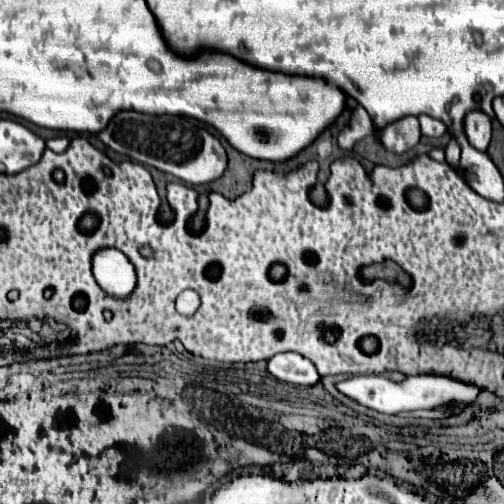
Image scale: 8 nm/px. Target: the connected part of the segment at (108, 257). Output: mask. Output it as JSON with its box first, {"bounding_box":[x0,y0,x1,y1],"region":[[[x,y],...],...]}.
{"bounding_box":[92,249,136,299],"region":[[[118,249],[98,251],[92,257],[92,265],[94,265],[94,277],[106,293],[124,299],[136,287],[136,271],[128,261],[128,257]]]}

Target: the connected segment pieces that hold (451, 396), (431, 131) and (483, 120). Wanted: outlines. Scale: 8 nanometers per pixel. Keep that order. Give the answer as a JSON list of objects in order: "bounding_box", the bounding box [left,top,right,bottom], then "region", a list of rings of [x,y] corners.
[{"bounding_box":[336,375,480,413],"region":[[[356,375],[336,383],[338,391],[356,399],[360,405],[376,409],[380,413],[402,413],[402,411],[418,411],[418,409],[440,409],[446,405],[466,405],[476,399],[480,393],[478,387],[466,385],[462,381],[440,377],[440,375],[416,375],[406,377],[402,383],[394,383],[383,375]]]},{"bounding_box":[418,115,448,137],"region":[[[420,115],[418,119],[420,119],[420,127],[422,127],[422,133],[424,133],[426,137],[442,137],[442,135],[448,131],[448,129],[446,129],[446,125],[444,125],[442,121],[434,119],[434,117],[428,117],[428,115]]]},{"bounding_box":[464,109,492,151],"region":[[[474,109],[474,111],[466,113],[464,129],[466,129],[468,143],[474,149],[478,149],[478,151],[486,151],[486,147],[490,143],[490,135],[492,135],[492,121],[490,121],[490,117],[484,111]]]}]

